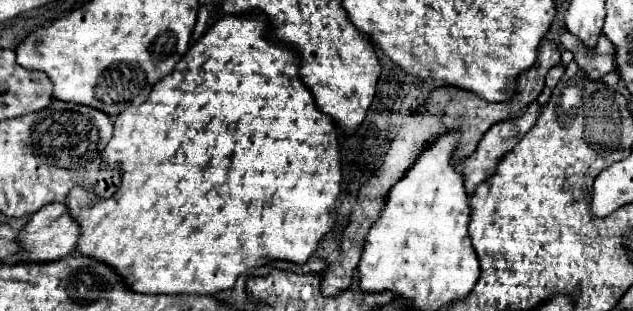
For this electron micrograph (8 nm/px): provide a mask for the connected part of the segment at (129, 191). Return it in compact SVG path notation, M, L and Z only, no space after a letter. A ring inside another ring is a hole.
M221 16L217 18L205 34L191 44L189 52L181 58L181 64L165 76L165 80L157 82L157 88L149 94L149 100L141 106L127 106L115 120L113 138L103 150L105 162L115 166L119 164L123 170L123 180L117 192L103 200L95 192L75 186L69 192L67 206L71 214L77 218L81 226L81 238L77 242L77 250L85 256L93 256L97 260L107 262L121 274L127 284L143 294L217 294L221 290L233 288L239 274L253 266L261 266L269 260L291 260L297 264L305 264L309 256L315 252L317 242L335 226L335 202L341 192L341 148L337 126L329 114L323 114L309 88L301 82L297 74L297 52L293 48L285 48L281 44L273 44L265 40L265 16Z

